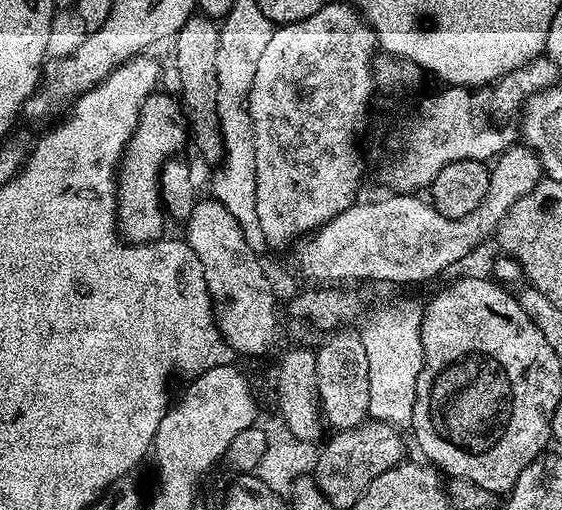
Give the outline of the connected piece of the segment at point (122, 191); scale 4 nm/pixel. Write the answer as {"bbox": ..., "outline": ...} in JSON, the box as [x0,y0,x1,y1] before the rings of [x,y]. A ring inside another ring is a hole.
{"bbox":[116,93,180,243],"outline":[[[155,93],[150,95],[148,101],[137,112],[136,122],[133,124],[134,138],[126,147],[124,156],[124,167],[127,171],[120,175],[116,183],[116,194],[118,197],[118,217],[124,217],[120,225],[128,225],[142,229],[142,237],[136,237],[135,243],[149,243],[163,234],[162,226],[168,222],[164,214],[162,189],[154,191],[154,175],[162,177],[162,167],[168,159],[177,156],[174,143],[178,143],[178,111],[180,103],[177,98],[170,95]],[[138,119],[138,123],[137,123]],[[150,229],[150,231],[146,231]]]}

